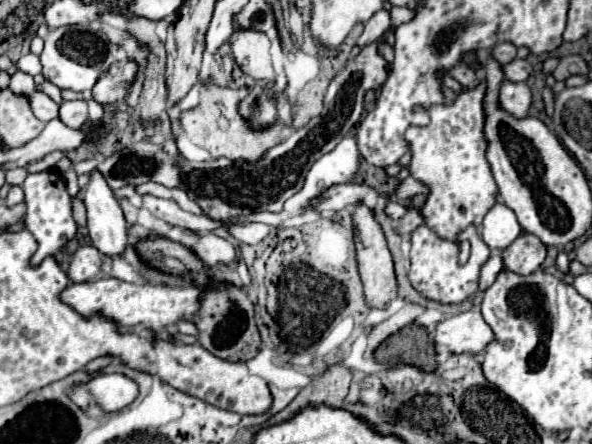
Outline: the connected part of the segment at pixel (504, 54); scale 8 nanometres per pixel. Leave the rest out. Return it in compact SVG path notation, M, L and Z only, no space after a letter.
M498 43L492 47L492 57L498 63L508 63L508 61L516 59L516 47L512 43Z

